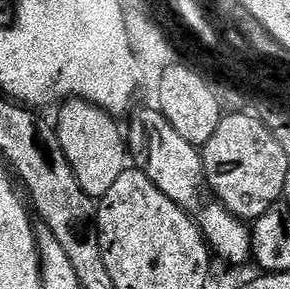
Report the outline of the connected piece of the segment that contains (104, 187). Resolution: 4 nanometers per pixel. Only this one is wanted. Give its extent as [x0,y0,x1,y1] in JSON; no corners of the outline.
[57,99,128,201]

